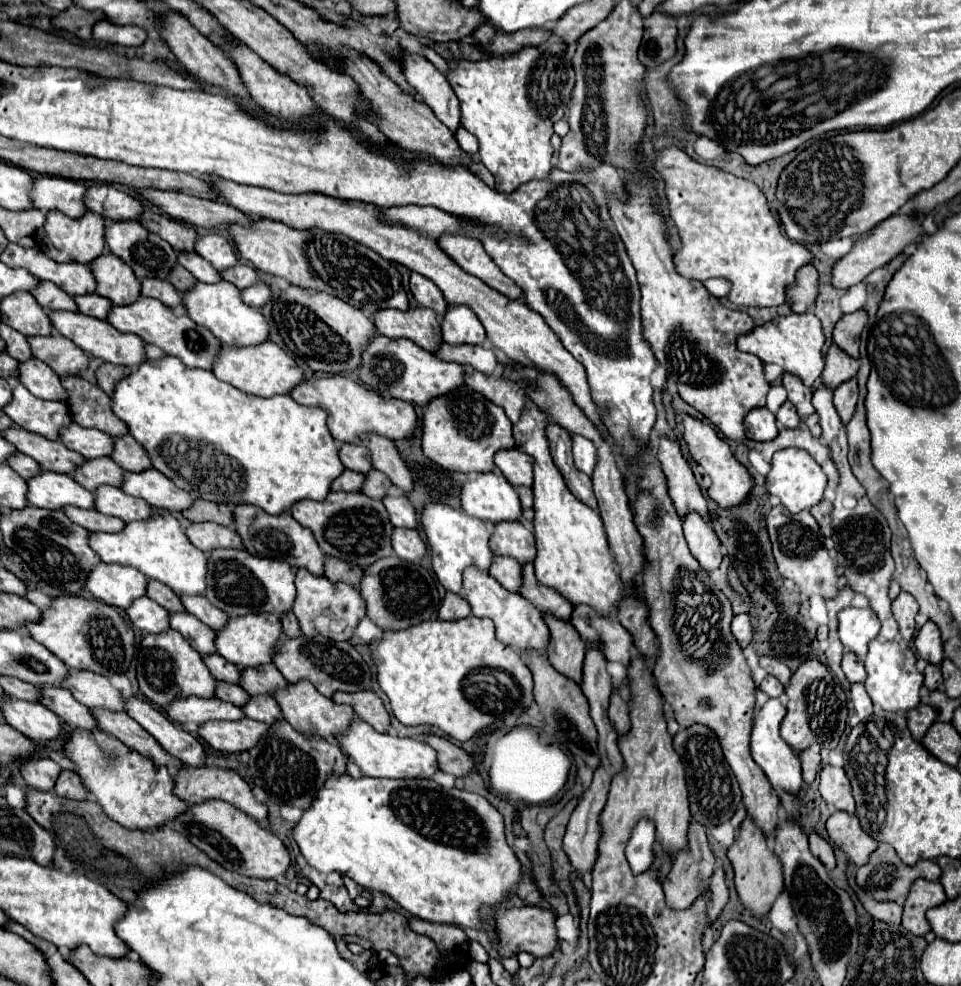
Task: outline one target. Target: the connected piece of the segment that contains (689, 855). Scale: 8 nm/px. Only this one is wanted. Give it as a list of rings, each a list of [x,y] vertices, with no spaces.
[[[690,822],[688,828],[688,848],[680,850],[674,856],[674,864],[672,870],[664,882],[664,894],[666,894],[666,904],[672,910],[686,910],[690,908],[706,890],[708,890],[708,880],[714,874],[714,854],[708,846],[708,838],[706,838],[706,830],[704,826],[700,826],[698,822]]]

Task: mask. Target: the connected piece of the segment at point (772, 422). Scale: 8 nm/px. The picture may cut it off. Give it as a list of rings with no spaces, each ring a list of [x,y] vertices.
[[[754,408],[744,418],[744,430],[746,430],[746,438],[756,442],[770,442],[778,434],[776,418],[768,408]]]

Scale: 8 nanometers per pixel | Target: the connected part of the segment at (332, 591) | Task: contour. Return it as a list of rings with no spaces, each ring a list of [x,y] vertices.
[[[298,568],[296,570],[296,600],[292,606],[294,616],[300,622],[300,630],[304,636],[316,636],[324,634],[332,640],[348,640],[352,636],[354,626],[364,618],[366,606],[360,598],[360,592],[344,582],[330,582],[324,576],[308,574],[308,570]]]

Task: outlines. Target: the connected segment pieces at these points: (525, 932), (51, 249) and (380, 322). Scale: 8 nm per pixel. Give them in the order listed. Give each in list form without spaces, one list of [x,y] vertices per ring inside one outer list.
[[[522,906],[522,908],[498,910],[494,914],[494,932],[498,938],[498,954],[500,956],[516,956],[518,952],[528,952],[534,958],[552,954],[558,948],[558,936],[556,936],[554,922],[556,922],[554,914],[546,908]]]
[[[58,210],[46,212],[46,222],[44,222],[44,244],[42,250],[52,256],[56,262],[80,262],[80,264],[90,264],[96,256],[104,254],[104,218],[100,214],[86,212],[84,218],[70,218]]]
[[[386,308],[386,310],[378,310],[376,314],[372,314],[372,322],[374,322],[376,330],[388,338],[408,338],[428,352],[436,352],[436,348],[440,346],[440,336],[442,336],[440,320],[438,320],[436,312],[430,308],[412,308],[406,312],[396,310],[396,308]]]

